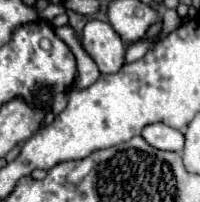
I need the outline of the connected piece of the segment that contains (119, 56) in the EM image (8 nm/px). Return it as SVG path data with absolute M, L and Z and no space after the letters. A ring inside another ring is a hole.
M88 22L82 32L82 44L102 74L116 74L124 66L124 42L108 22Z

